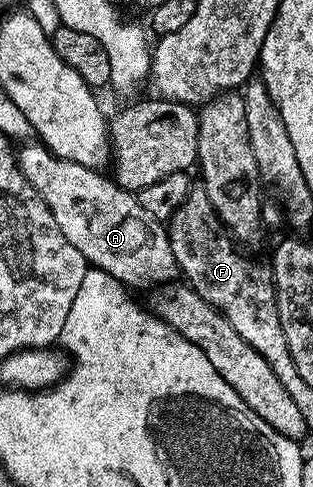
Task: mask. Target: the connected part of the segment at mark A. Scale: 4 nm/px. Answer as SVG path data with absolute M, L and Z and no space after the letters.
M27 141L18 148L17 162L23 176L37 189L39 196L45 201L48 209L53 213L61 233L87 259L88 264L94 265L98 270L109 273L113 278L128 288L147 287L155 289L160 285L172 282L174 275L180 274L177 261L173 257L173 245L167 236L166 226L153 213L145 213L141 209L141 201L138 194L125 190L119 186L114 178L106 174L94 171L80 163L74 163L68 159L59 159L51 154L42 142Z

